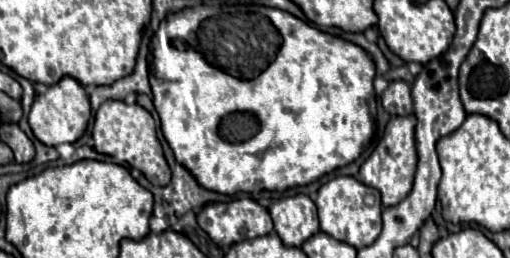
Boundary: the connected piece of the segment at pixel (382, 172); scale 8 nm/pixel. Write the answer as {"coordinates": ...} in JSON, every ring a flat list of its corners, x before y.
{"coordinates":[[393,116,385,128,385,136,373,150,373,154,361,166,361,182,379,190,383,206,399,204,413,188,413,176,417,168,417,152,415,152,415,116]]}

